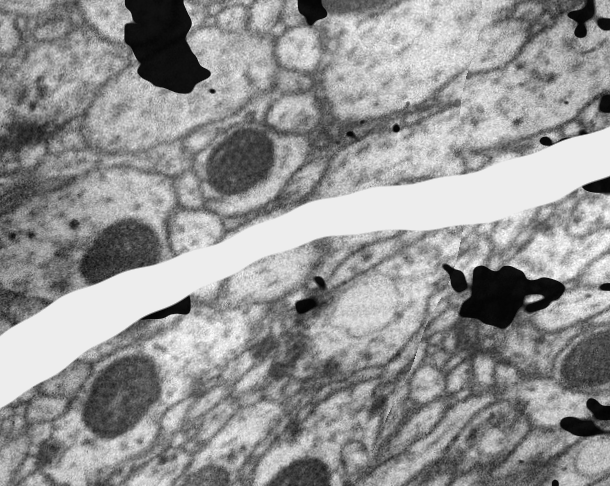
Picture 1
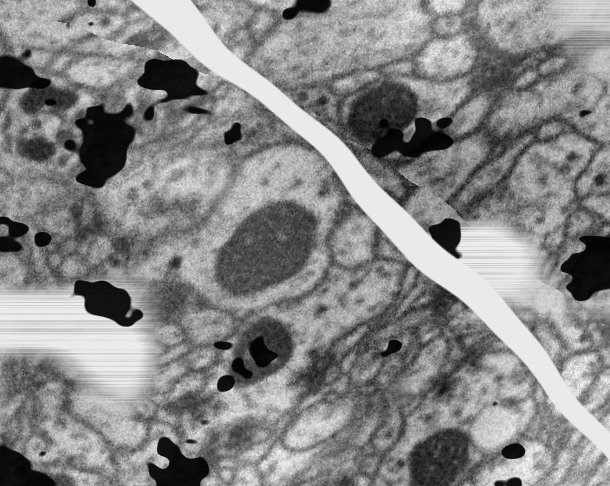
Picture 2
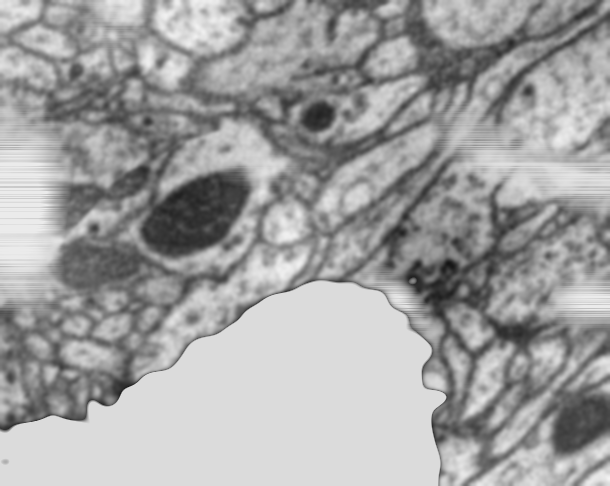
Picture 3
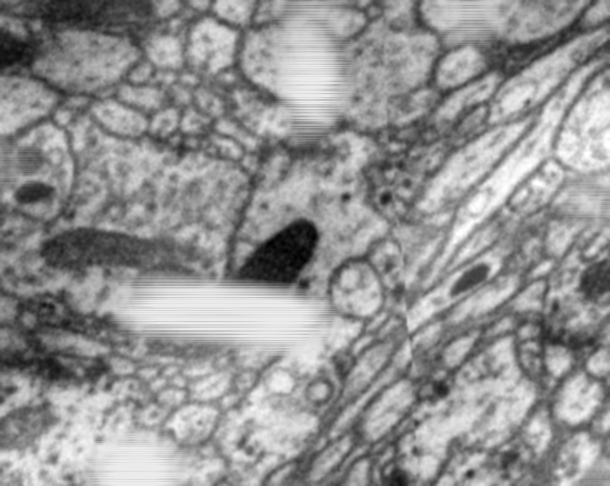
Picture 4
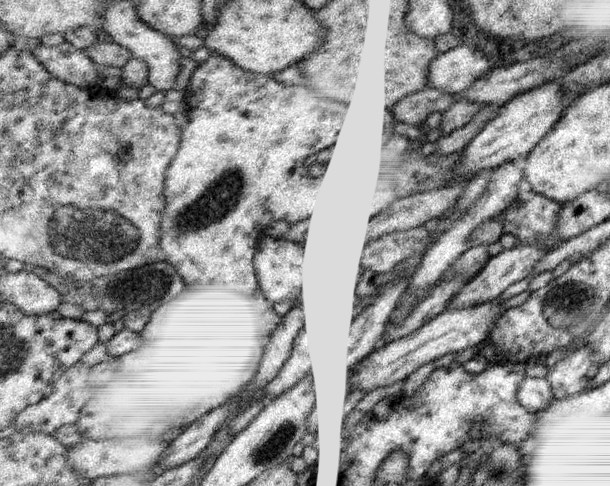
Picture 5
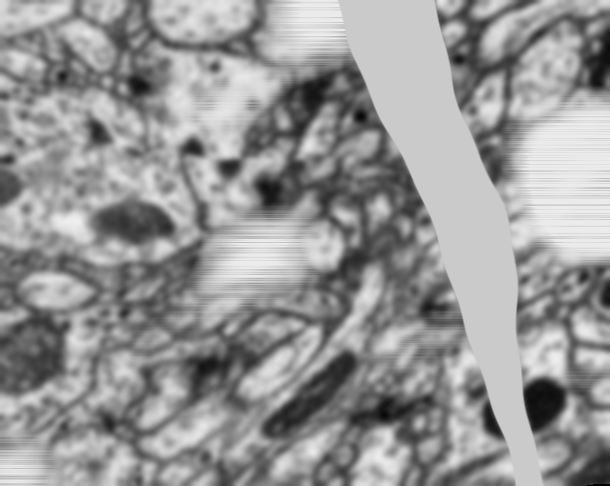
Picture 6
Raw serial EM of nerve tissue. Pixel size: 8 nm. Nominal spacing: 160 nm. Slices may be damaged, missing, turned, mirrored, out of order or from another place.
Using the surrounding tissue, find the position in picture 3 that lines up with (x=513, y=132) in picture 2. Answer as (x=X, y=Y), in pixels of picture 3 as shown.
(x=434, y=144)

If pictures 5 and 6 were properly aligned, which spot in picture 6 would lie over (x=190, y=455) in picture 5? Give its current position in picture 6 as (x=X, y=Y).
(x=202, y=436)

